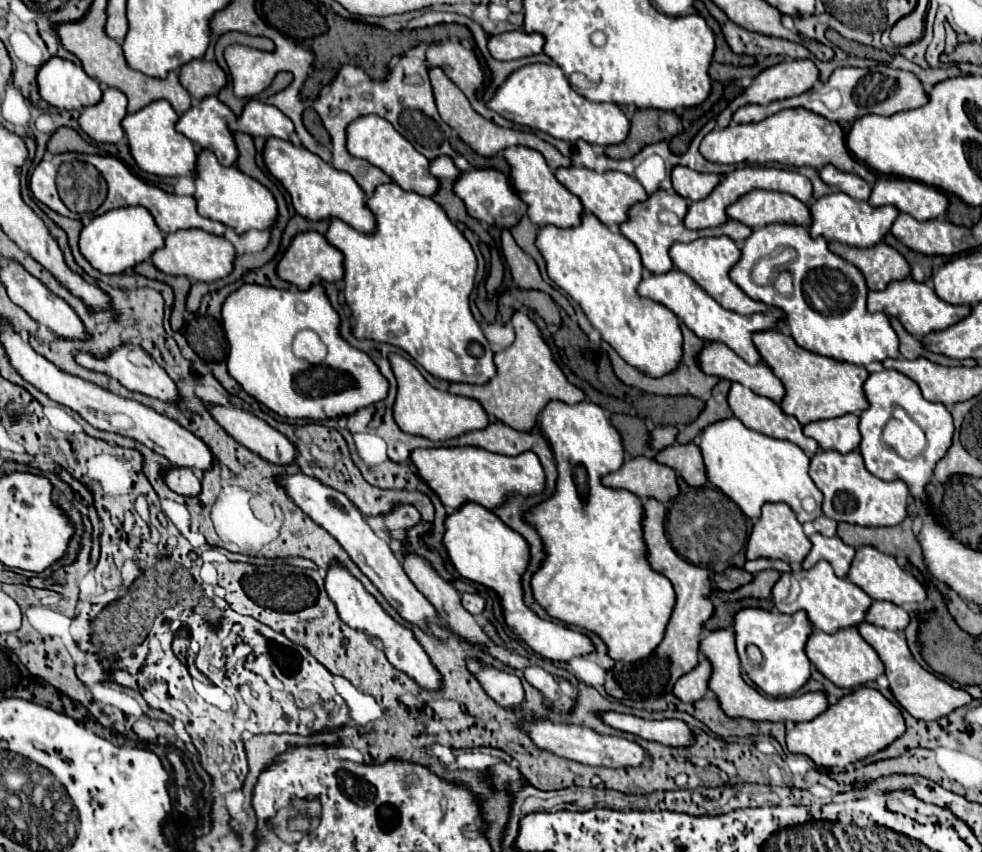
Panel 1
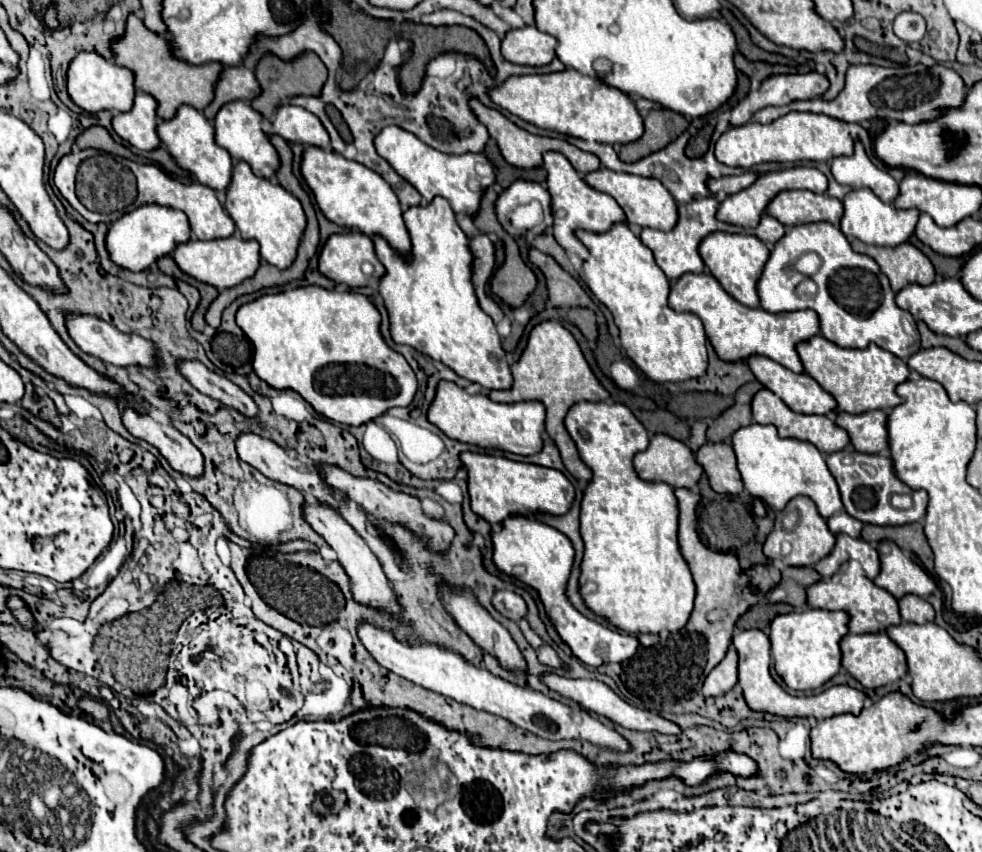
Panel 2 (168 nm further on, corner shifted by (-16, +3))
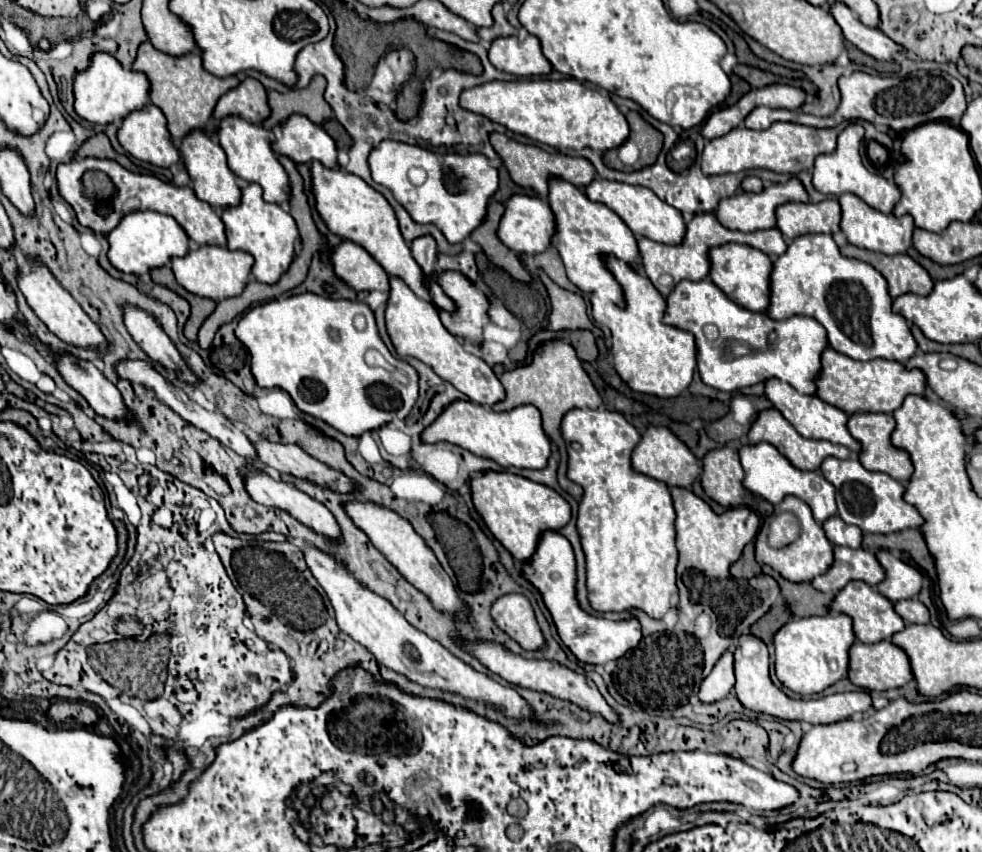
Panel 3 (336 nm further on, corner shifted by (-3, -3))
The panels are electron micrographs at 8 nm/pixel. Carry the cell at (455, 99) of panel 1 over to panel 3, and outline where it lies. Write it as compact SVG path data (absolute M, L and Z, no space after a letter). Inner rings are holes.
M497 132L489 134L489 142L495 148L495 152L499 154L499 158L503 160L503 164L505 164L511 180L517 182L519 186L533 188L541 196L547 196L547 180L551 176L567 180L567 182L571 182L577 188L585 188L595 178L595 168L585 158L571 158L571 156L565 156L565 154L551 154L551 152L545 152L545 150L541 150L537 146L519 144L515 140L507 138L505 134L497 134Z

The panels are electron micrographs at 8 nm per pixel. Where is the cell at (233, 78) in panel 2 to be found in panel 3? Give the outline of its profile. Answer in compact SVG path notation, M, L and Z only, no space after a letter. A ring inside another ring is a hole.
M255 78L241 80L239 86L231 88L227 94L223 94L213 110L213 120L221 120L229 114L237 114L253 124L259 124L263 118L267 118L267 92Z

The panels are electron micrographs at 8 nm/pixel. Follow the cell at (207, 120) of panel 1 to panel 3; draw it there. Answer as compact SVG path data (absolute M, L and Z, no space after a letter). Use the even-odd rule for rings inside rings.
M225 116L217 124L217 140L219 140L223 152L227 154L227 164L231 168L231 172L235 172L239 178L243 178L247 182L257 182L263 188L263 198L267 202L281 204L281 202L289 200L289 178L287 178L287 172L283 170L283 166L279 164L277 156L271 150L273 138L275 138L273 132L265 130L259 124L247 122L241 116Z

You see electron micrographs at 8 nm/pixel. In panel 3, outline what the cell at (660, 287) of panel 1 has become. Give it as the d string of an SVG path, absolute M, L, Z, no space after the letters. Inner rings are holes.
M709 278L699 282L681 280L673 292L667 296L667 310L663 316L665 324L689 330L695 334L697 346L697 368L701 380L723 392L733 392L767 378L779 378L791 384L801 394L815 394L815 376L821 368L819 356L827 348L827 334L815 318L793 316L783 322L767 318L763 312L751 312L747 308L731 302ZM713 324L719 330L717 340L707 340L703 336L703 326ZM769 332L777 334L775 342L769 342ZM729 342L741 342L751 348L745 356L731 356Z

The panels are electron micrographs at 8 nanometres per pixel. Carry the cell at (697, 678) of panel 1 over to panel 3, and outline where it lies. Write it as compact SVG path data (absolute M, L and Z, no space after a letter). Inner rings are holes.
M727 650L719 662L713 666L711 674L701 682L699 700L701 702L717 702L725 698L735 684L733 676L733 650Z

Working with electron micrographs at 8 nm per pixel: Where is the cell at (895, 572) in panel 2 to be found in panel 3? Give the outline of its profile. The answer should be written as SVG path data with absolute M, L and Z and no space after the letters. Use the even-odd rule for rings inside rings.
M879 550L875 556L885 570L885 580L877 584L877 590L887 600L895 604L899 600L909 600L919 594L923 576L915 566L901 562L899 558L891 556L887 550Z

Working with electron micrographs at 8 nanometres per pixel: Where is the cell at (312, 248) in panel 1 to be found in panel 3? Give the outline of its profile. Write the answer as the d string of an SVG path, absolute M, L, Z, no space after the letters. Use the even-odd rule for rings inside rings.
M343 240L331 250L329 262L333 264L335 276L357 292L389 290L389 274L375 262L375 258L365 248L351 240Z

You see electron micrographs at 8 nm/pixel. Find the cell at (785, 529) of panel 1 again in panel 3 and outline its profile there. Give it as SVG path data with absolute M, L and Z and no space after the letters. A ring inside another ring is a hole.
M787 496L775 508L773 514L781 514L781 512L793 512L799 518L799 522L801 522L801 534L799 534L799 538L795 542L791 542L785 548L771 548L767 544L765 530L761 530L757 534L757 540L755 540L755 556L757 556L757 562L771 566L775 572L779 572L783 578L787 578L791 582L811 582L811 578L823 574L823 570L827 570L827 566L831 566L831 562L833 562L833 546L831 546L831 542L827 542L821 524L817 524L813 520L811 508L803 500L799 500L795 496Z

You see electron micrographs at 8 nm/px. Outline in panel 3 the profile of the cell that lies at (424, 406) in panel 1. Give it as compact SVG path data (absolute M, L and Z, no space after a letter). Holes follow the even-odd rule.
M455 400L451 402L431 426L427 426L421 434L423 442L449 442L461 446L477 456L495 460L503 468L543 468L547 464L551 446L549 438L543 434L541 428L541 414L535 406L525 404L517 406L509 412L493 412L489 406L473 404L469 400Z

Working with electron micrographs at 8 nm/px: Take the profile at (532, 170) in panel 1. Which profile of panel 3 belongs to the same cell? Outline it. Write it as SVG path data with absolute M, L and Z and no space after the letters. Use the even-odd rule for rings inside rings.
M561 178L549 180L547 202L555 214L555 232L551 238L551 246L559 252L569 280L587 294L601 292L601 294L607 294L607 298L611 302L623 306L623 290L615 282L613 274L605 268L601 256L615 254L617 258L625 260L629 266L635 268L639 252L637 252L637 240L635 240L633 232L611 208L589 200L577 186L573 186Z

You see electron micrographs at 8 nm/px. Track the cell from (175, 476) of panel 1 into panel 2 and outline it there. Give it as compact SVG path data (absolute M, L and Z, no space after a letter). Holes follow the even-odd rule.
M130 406L122 410L122 422L132 436L156 446L174 470L192 478L202 476L204 458L200 450L172 424L162 424L150 412L140 412Z

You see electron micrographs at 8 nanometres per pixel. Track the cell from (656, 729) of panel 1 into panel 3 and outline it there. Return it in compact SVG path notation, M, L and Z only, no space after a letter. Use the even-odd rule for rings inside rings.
M465 642L463 648L467 652L471 652L471 654L475 654L483 666L487 666L491 672L499 674L501 678L505 678L509 684L515 684L515 686L521 686L521 688L529 688L529 690L535 690L535 692L545 692L545 694L549 694L553 698L571 702L571 704L579 706L581 710L587 710L589 714L597 714L603 720L607 720L609 724L619 724L619 714L605 702L605 698L599 694L599 690L593 684L593 680L589 680L587 676L575 674L575 672L571 672L569 668L565 668L565 666L561 666L557 662L525 660L525 658L521 658L517 654L511 654L509 650L505 650L503 646L493 644L493 642L473 642L473 644Z

